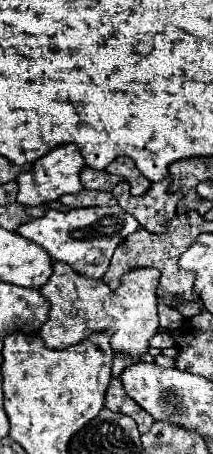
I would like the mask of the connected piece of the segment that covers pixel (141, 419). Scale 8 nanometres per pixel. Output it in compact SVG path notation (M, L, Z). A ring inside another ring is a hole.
M113 378L111 384L109 384L109 390L107 390L107 396L105 396L105 406L113 412L121 412L125 416L131 416L137 426L139 426L139 432L145 434L149 432L149 428L153 426L153 418L149 418L149 414L145 414L145 410L141 410L141 406L137 406L123 390L121 386L121 380L119 378Z

